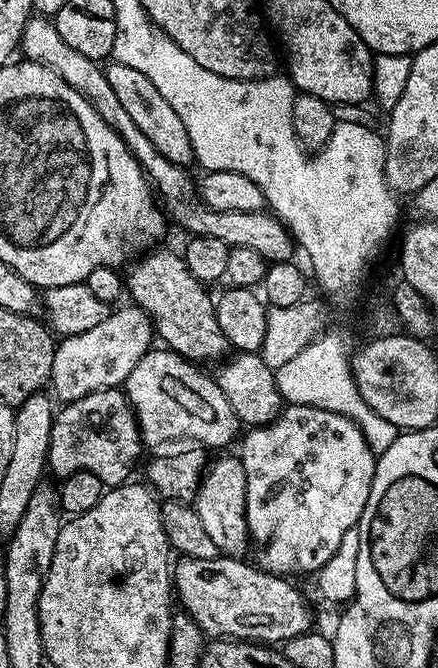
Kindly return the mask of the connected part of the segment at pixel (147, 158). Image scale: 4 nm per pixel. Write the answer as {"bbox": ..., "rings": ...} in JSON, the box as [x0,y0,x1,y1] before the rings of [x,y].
{"bbox":[19,14,294,264],"rings":[[[39,14],[33,15],[24,27],[19,51],[24,52],[23,55],[27,59],[54,70],[70,86],[74,86],[74,90],[78,90],[78,94],[85,96],[94,106],[94,110],[98,110],[100,117],[124,139],[126,146],[132,151],[140,167],[144,169],[144,175],[148,177],[153,189],[158,193],[163,211],[170,217],[171,223],[173,220],[178,227],[185,228],[192,236],[218,238],[219,241],[226,242],[229,248],[258,250],[262,258],[266,258],[273,264],[281,264],[284,260],[293,259],[294,237],[288,225],[271,211],[239,212],[238,210],[214,210],[206,206],[198,195],[194,180],[188,177],[189,169],[162,158],[162,154],[154,150],[150,138],[146,138],[146,134],[138,130],[138,125],[132,121],[130,114],[122,110],[117,96],[114,95],[114,89],[106,78],[104,68],[97,61],[86,58],[86,54],[78,54],[78,50],[66,46],[66,42],[62,42],[62,34],[58,34],[55,23],[51,19]]]}

